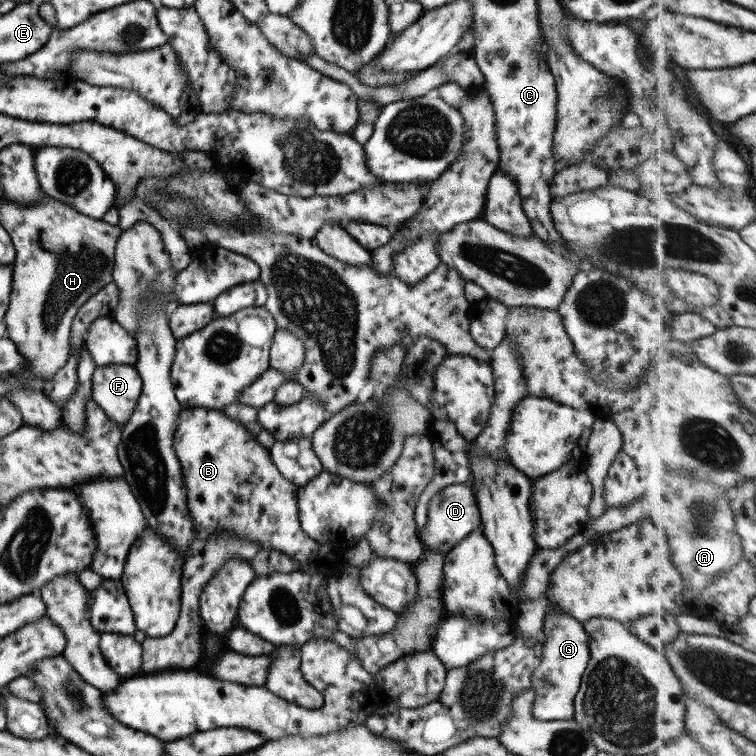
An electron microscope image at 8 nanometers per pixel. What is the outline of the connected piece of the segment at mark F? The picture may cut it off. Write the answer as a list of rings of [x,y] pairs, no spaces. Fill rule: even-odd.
[[[134,365],[98,366],[93,372],[91,398],[114,423],[125,426],[136,410],[142,385]]]

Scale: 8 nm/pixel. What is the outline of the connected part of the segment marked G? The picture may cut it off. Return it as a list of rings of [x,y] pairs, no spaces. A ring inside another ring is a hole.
[[[550,612],[543,622],[544,648],[542,660],[532,673],[531,681],[535,690],[532,716],[541,721],[570,720],[575,715],[574,702],[580,690],[584,670],[589,661],[589,636],[583,623],[566,612]]]

